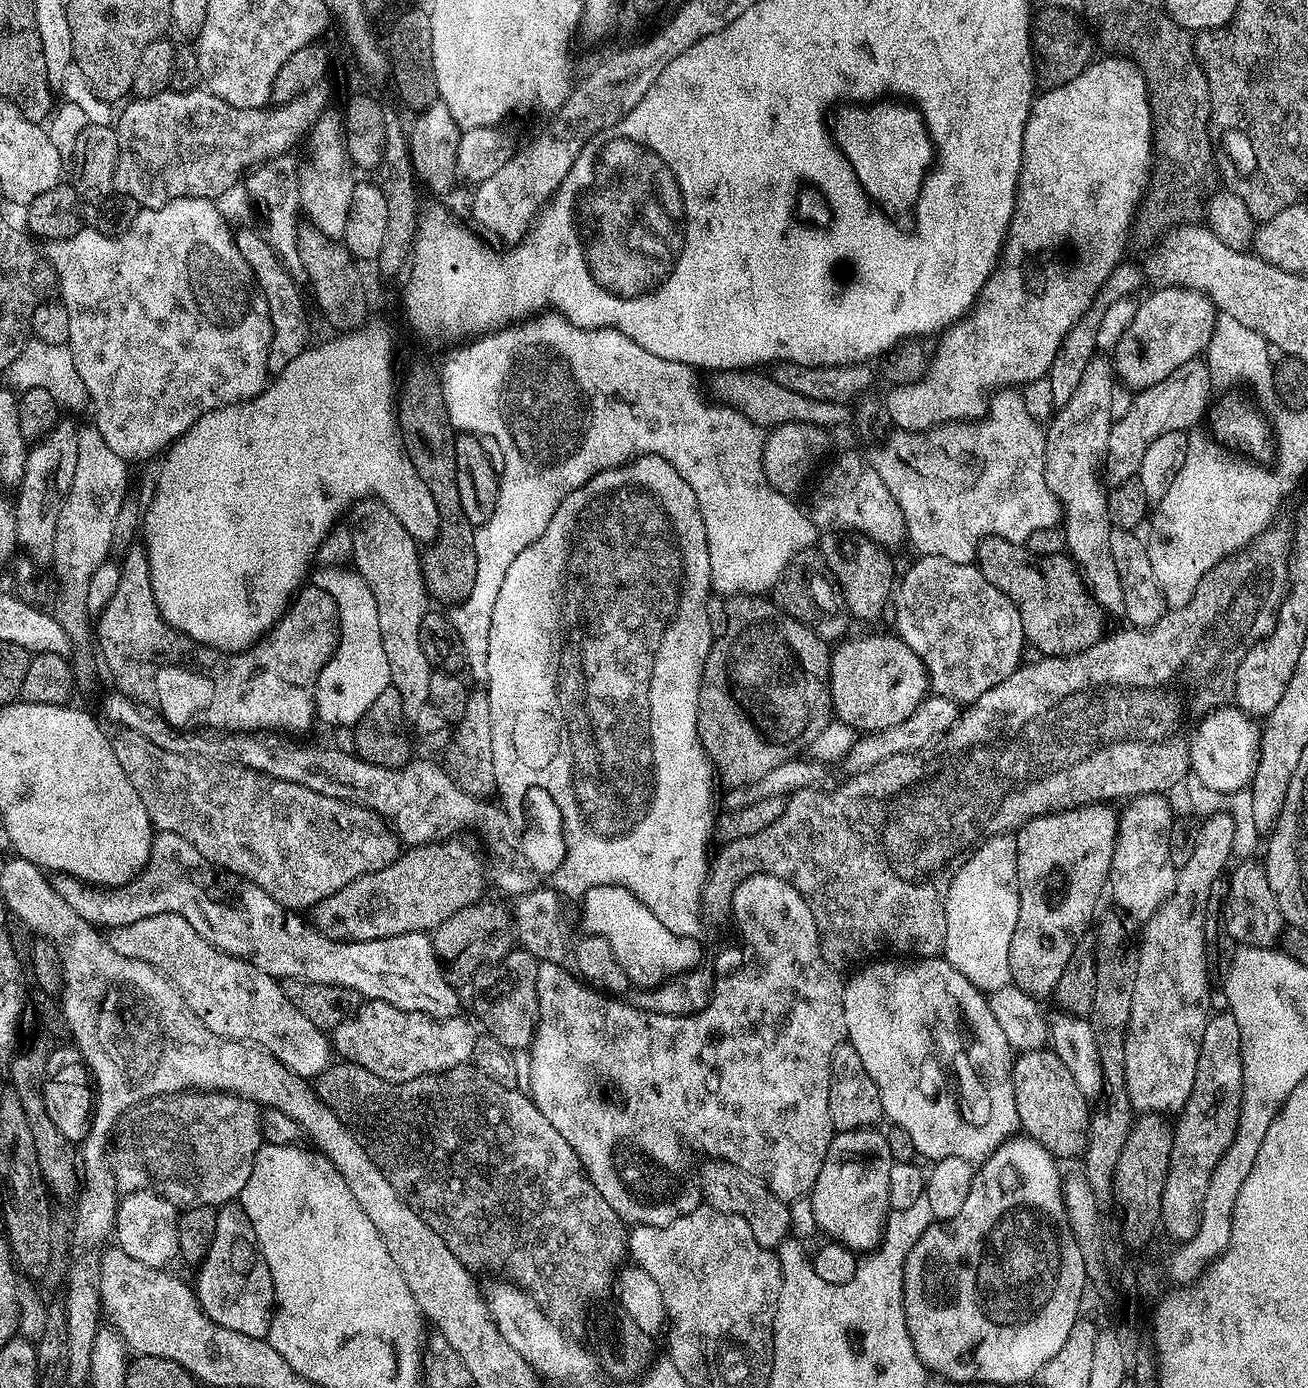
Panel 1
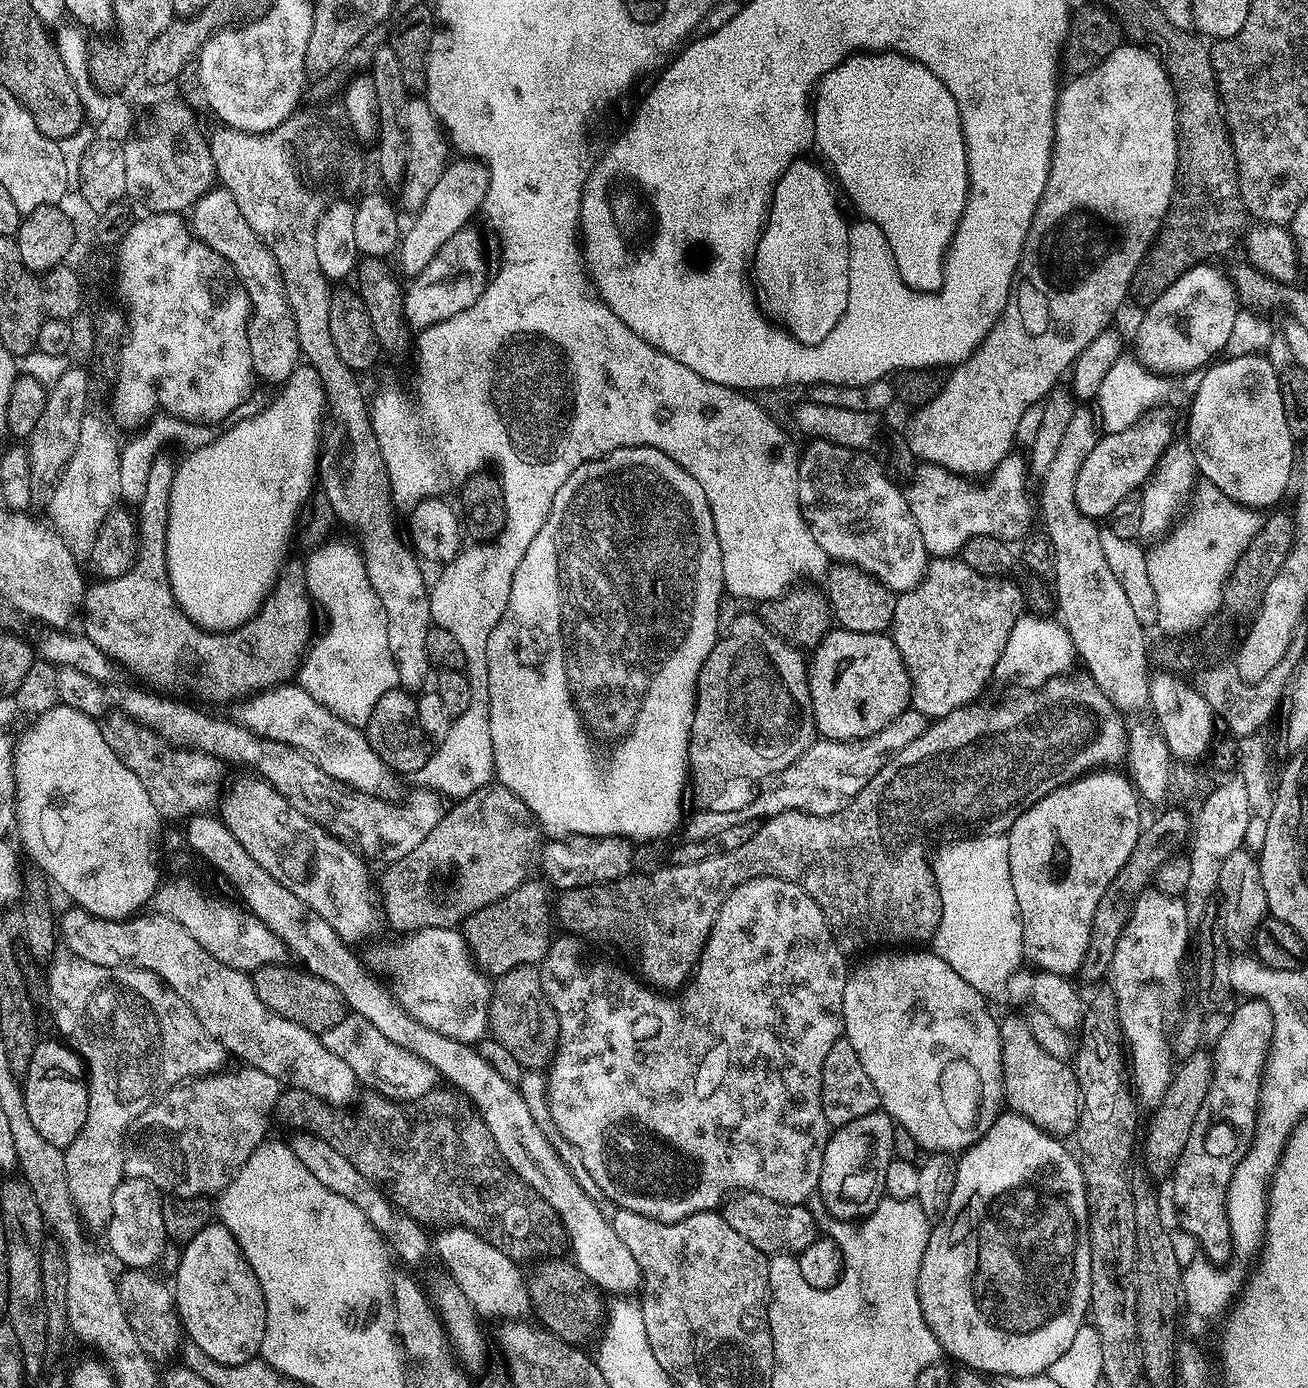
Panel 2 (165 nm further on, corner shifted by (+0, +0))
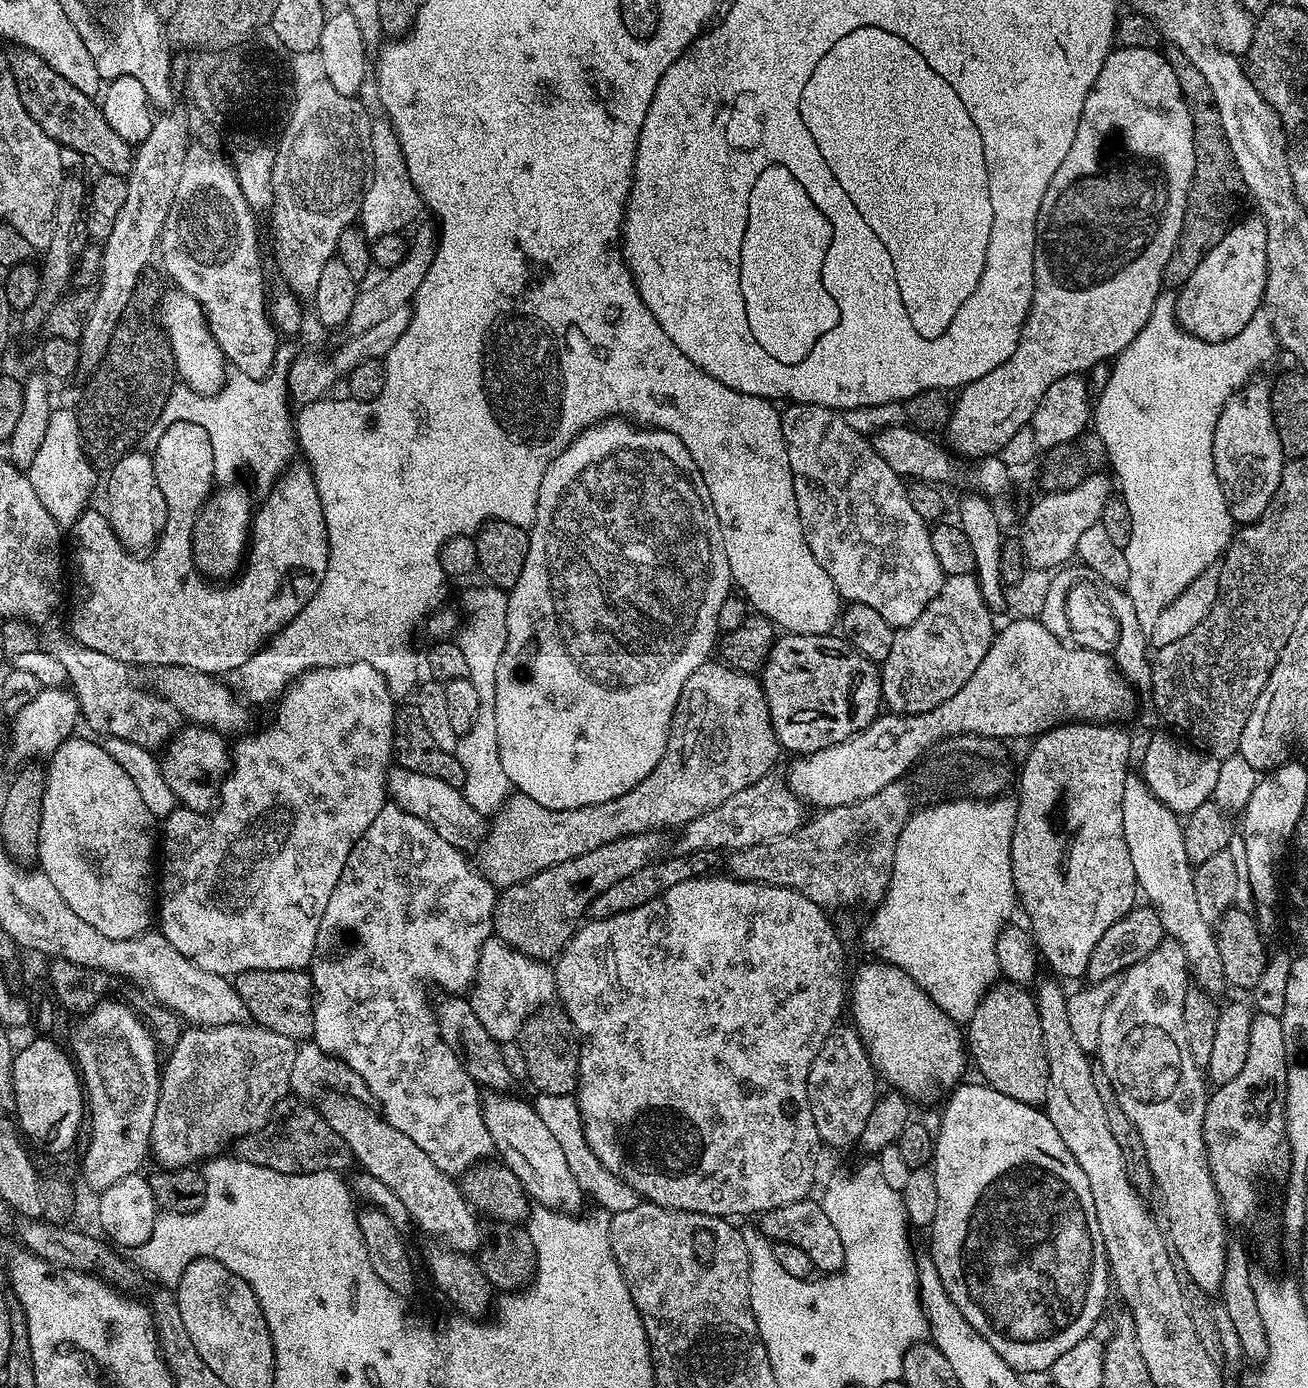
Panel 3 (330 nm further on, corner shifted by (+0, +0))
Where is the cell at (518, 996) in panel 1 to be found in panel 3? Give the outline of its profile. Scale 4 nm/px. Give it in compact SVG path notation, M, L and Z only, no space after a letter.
M545 1006L529 1016L518 1037L522 1058L526 1058L526 1080L539 1094L571 1096L580 1077L580 1042L568 1013L556 1006Z

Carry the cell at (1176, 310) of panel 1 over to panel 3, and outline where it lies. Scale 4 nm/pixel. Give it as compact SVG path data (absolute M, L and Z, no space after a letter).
M1259 214L1242 220L1233 223L1222 242L1218 242L1218 246L1214 246L1214 250L1210 250L1202 262L1198 262L1198 270L1194 270L1194 274L1190 274L1188 281L1176 292L1176 321L1194 338L1202 338L1206 342L1234 338L1234 334L1242 334L1246 322L1261 311L1266 290L1266 226L1264 217Z

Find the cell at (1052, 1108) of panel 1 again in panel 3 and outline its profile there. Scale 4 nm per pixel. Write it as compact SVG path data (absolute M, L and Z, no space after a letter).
M997 982L988 989L978 1002L978 1010L969 1018L966 1025L966 1048L970 1053L971 1063L981 1072L983 1083L989 1088L1006 1094L1023 1104L1043 1105L1048 1096L1048 1059L1044 1049L1044 1031L1042 1022L1038 1022L1036 997L1027 987L1011 982Z

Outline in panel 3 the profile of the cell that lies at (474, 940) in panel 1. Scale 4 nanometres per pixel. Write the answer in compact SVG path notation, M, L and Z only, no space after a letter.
M659 831L643 832L626 838L618 838L606 846L598 846L598 850L590 850L586 854L578 854L570 862L558 862L538 874L534 874L521 884L515 884L503 889L496 897L496 909L492 915L492 930L495 939L511 946L515 952L521 952L531 960L555 961L556 957L563 952L572 935L576 933L578 925L585 919L589 906L602 890L614 886L621 878L627 878L642 870L642 866L653 863L661 855L664 848L664 840Z

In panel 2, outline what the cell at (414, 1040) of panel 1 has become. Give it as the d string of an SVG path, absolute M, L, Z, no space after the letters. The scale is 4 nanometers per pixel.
M347 1013L342 1022L322 1032L320 1037L328 1052L338 1056L346 1066L350 1066L361 1085L370 1086L371 1091L377 1092L385 1099L411 1103L437 1087L436 1080L439 1081L440 1076L436 1068L416 1055L401 1052L401 1049L392 1046L386 1036L361 1015Z

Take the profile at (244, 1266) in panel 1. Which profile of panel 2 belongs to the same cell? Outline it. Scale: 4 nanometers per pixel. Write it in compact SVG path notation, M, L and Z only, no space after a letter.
M213 1222L198 1230L183 1248L174 1283L183 1333L196 1342L199 1355L209 1356L215 1364L236 1367L257 1359L266 1334L266 1302L235 1238L223 1224Z

